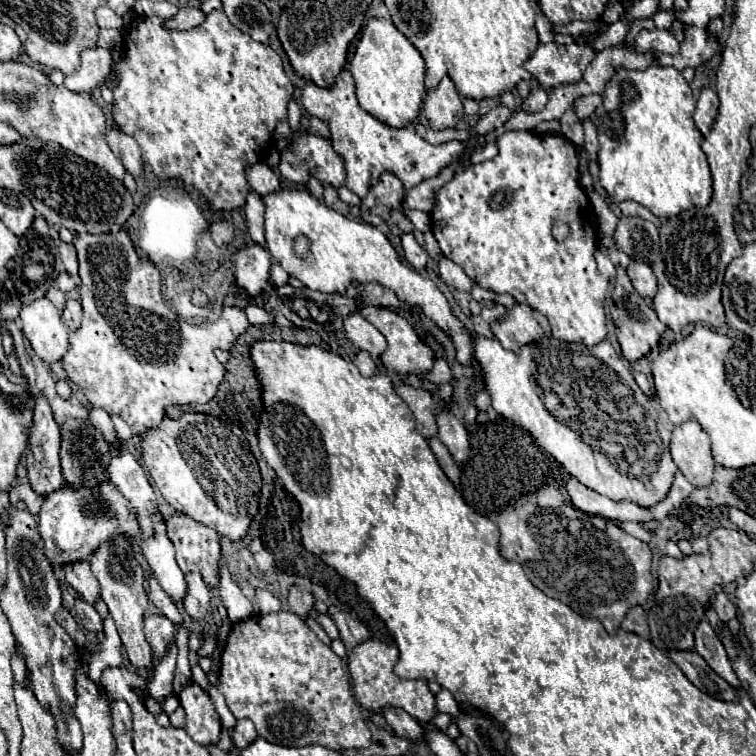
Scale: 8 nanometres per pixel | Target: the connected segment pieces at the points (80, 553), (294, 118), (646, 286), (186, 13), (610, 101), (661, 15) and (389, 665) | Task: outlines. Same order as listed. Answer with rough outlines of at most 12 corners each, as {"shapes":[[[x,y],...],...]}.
{"shapes":[[[112,486],[50,494],[38,514],[52,568],[88,560],[138,522]],[[288,104],[288,122],[294,132],[300,128],[300,106]],[[648,264],[628,266],[636,292],[642,298],[654,298],[656,276]],[[180,6],[164,20],[168,30],[189,30],[204,20],[196,7]],[[676,68],[618,70],[592,120],[600,184],[674,218],[712,200]],[[656,12],[652,16],[656,28],[670,30],[678,18],[670,12]],[[366,640],[350,650],[356,702],[370,712],[402,708],[432,722],[424,680],[394,674],[398,648]]]}

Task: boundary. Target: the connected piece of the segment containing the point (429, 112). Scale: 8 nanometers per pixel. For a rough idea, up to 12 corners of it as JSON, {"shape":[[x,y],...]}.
{"shape":[[448,76],[424,100],[434,132],[462,120],[462,100]]}

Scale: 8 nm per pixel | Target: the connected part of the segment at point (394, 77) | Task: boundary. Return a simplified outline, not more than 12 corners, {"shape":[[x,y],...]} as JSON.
{"shape":[[388,18],[364,26],[350,72],[360,106],[418,118],[424,60]]}

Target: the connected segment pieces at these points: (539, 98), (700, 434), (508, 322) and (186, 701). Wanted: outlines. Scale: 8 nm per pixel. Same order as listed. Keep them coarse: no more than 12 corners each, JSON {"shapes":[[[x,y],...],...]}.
{"shapes":[[[538,86],[522,104],[522,110],[536,114],[544,110],[548,94]],[[698,422],[674,428],[670,452],[692,486],[712,484],[710,440]],[[526,304],[508,308],[492,332],[506,350],[540,342],[540,324]],[[192,682],[182,690],[186,732],[218,744],[222,726],[210,696]]]}

